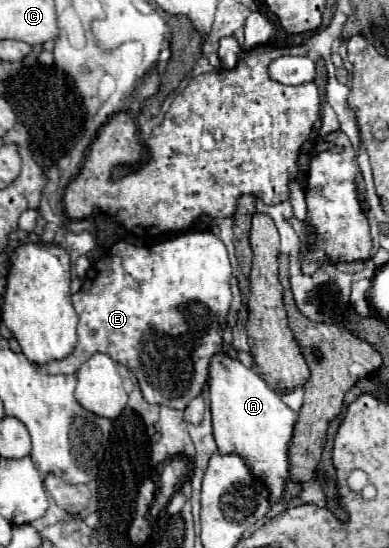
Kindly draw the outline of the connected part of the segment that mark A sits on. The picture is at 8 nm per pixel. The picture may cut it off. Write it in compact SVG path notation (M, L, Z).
M225 352L213 354L209 362L209 400L213 414L213 436L219 452L243 456L251 472L267 482L271 502L277 502L283 494L287 478L287 442L291 440L297 412L287 408L251 368L243 366L237 358L227 356Z

